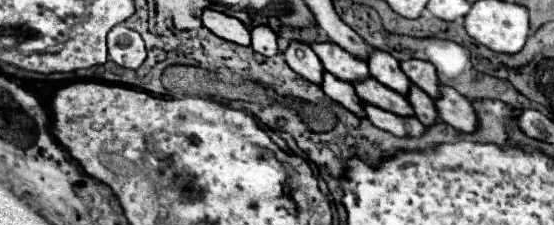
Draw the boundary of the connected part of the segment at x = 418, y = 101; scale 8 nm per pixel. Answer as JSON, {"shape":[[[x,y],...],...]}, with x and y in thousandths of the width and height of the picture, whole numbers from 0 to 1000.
{"shape":[[[742,387],[738,404],[738,458],[745,467],[749,484],[749,520],[767,556],[767,564],[778,564],[789,547],[789,476],[785,476],[785,449],[774,440],[767,413],[753,404],[753,387]]]}

